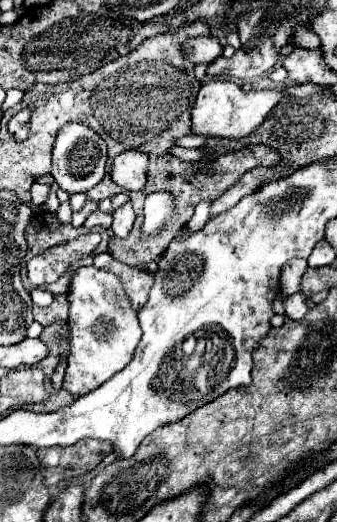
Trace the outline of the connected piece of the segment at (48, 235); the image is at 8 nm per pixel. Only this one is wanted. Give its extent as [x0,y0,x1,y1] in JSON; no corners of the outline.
[27,212,85,254]

